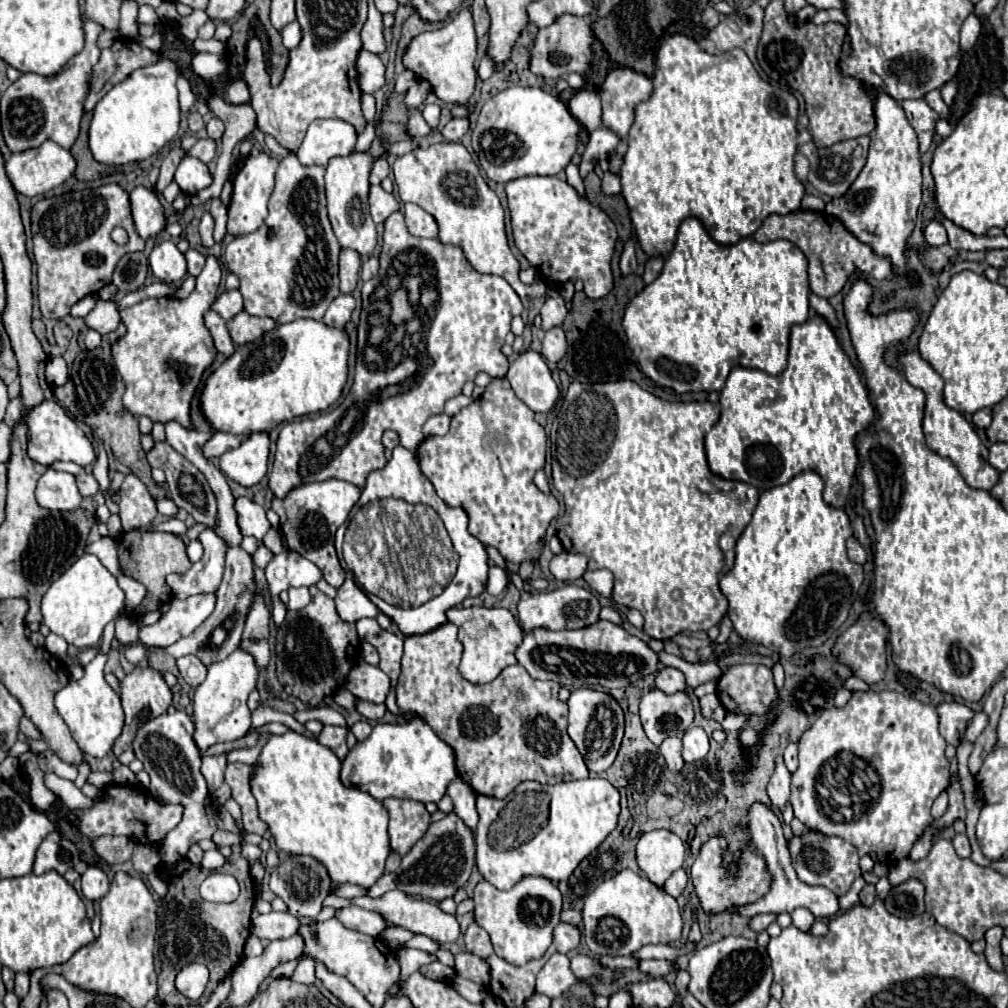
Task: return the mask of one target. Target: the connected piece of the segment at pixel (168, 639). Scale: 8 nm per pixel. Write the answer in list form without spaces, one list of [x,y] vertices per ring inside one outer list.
[[[196,594],[186,600],[172,600],[170,610],[152,626],[140,628],[140,642],[146,646],[168,646],[192,634],[212,612],[216,594]]]

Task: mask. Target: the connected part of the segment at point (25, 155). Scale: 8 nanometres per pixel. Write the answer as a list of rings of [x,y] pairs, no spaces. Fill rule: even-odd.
[[[46,140],[42,146],[38,148],[30,148],[30,150],[22,150],[10,156],[8,164],[6,164],[6,172],[16,188],[16,192],[24,194],[24,196],[40,196],[60,184],[64,184],[76,170],[76,160],[72,158],[72,154],[64,148],[60,148],[56,142]]]

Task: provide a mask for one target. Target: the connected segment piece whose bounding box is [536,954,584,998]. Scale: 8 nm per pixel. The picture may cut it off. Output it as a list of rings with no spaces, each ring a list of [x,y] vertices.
[[[554,954],[548,958],[548,962],[542,966],[536,978],[536,992],[546,994],[548,998],[558,998],[564,990],[568,990],[572,984],[581,983],[570,970],[570,960],[566,954]]]

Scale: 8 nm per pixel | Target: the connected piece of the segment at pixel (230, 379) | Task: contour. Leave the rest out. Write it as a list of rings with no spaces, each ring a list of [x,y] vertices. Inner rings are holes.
[[[300,318],[280,324],[272,332],[266,332],[260,340],[238,346],[236,352],[208,378],[202,392],[202,412],[216,430],[230,434],[270,432],[278,424],[290,422],[292,418],[322,412],[340,398],[348,380],[348,346],[350,340],[344,330],[326,326],[318,320]]]

